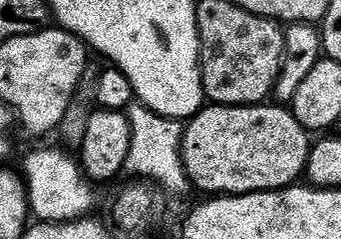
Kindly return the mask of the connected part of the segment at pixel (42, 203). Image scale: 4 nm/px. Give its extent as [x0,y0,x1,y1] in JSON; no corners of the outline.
[21,146,95,222]

